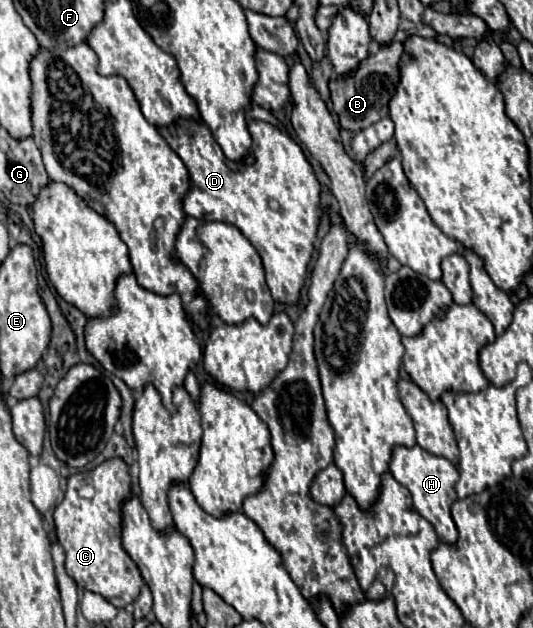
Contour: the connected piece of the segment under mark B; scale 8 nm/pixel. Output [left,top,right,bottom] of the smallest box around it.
[329,42,403,132]

